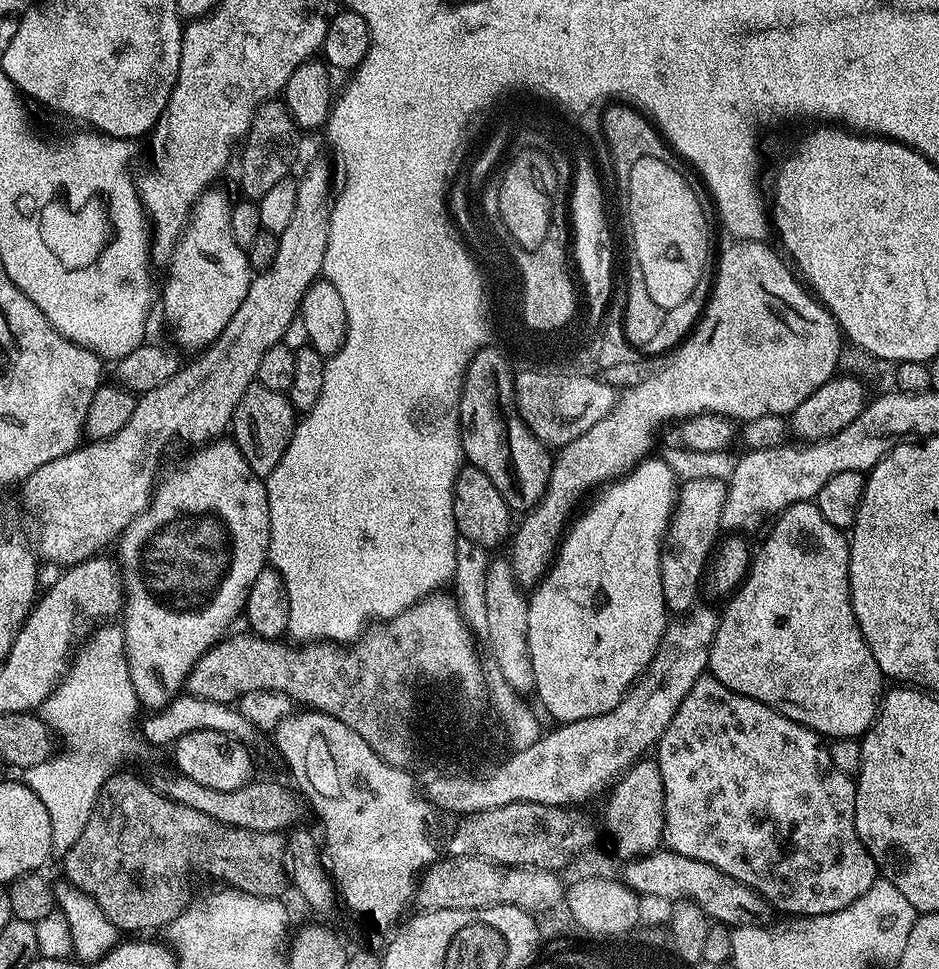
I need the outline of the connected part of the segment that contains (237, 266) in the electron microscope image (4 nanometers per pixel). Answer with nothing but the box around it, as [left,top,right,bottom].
[162,191,254,350]

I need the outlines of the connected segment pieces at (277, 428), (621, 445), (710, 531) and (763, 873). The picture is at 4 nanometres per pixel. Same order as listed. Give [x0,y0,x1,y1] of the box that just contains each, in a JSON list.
[[230,382,298,478],[510,240,842,589],[660,476,727,614],[654,674,878,917]]

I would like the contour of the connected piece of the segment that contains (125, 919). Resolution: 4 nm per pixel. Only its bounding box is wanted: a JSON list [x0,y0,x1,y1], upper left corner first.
[62,770,290,934]

